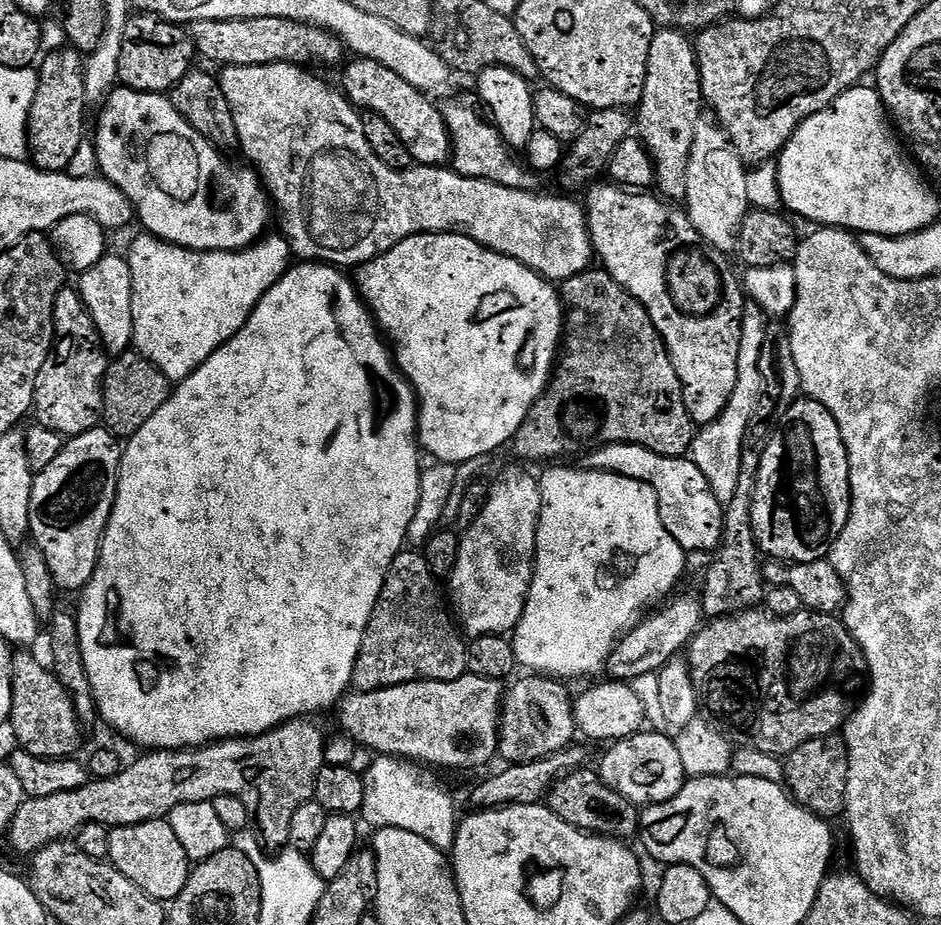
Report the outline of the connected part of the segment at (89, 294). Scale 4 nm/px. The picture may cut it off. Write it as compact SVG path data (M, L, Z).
M105 254L98 263L90 266L90 270L79 273L78 291L90 318L94 318L94 326L98 326L98 334L104 343L104 350L109 357L121 356L133 347L134 310L132 309L132 287L134 278L130 274L130 266L123 255Z

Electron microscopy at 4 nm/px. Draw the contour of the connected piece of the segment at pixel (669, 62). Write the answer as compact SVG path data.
M660 28L653 36L642 98L634 112L635 135L650 154L656 171L655 191L668 202L683 201L686 194L686 166L704 104L696 50L693 41L684 36L683 31L674 28Z

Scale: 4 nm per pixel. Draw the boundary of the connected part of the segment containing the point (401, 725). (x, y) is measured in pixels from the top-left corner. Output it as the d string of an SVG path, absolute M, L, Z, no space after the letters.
M465 674L457 678L457 680L415 680L414 682L406 682L398 686L390 686L382 690L374 690L373 692L357 692L345 695L344 699L338 705L338 713L340 712L340 720L344 723L342 728L343 735L356 741L361 749L369 748L372 754L381 756L395 756L403 758L409 762L419 762L421 765L437 764L440 768L480 768L483 764L488 764L498 756L500 747L500 713L506 695L506 688L499 680L487 680L481 676Z

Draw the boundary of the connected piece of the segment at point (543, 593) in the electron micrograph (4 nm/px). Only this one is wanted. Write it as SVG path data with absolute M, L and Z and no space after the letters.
M564 466L549 467L552 469L545 476L539 477L542 510L538 522L536 561L532 571L532 585L528 591L522 618L516 623L510 639L514 646L517 665L521 669L528 668L524 670L531 670L533 673L543 674L549 678L563 678L568 681L574 679L575 676L592 676L595 672L603 673L605 671L608 657L612 655L612 649L616 647L617 640L624 635L629 625L645 611L643 608L651 600L658 599L659 596L665 595L664 597L667 597L669 595L667 592L679 582L680 575L684 572L686 553L682 546L678 546L678 542L674 542L674 538L670 538L670 530L666 530L666 526L662 526L658 498L649 484L643 484L634 478L626 478L613 472L593 472L583 466L577 466L577 468L560 467Z

